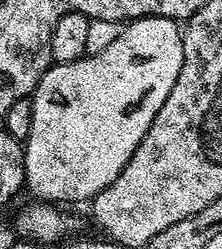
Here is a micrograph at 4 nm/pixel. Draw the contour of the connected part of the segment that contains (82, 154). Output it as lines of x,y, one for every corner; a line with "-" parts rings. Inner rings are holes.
135,18
122,29
119,36
115,36
115,40
111,40
111,44
107,44
107,48
103,48
103,52
86,54
85,57
74,62
58,62
49,67
49,71
42,76
31,95
30,132
23,141
25,151
24,189
30,190
34,199
54,204
81,202
84,198
85,201
91,200
99,192
103,192
103,188
107,188
111,184
111,180
115,180
115,176
119,176
119,172
123,172
127,160
131,160
131,156
135,152
135,148
139,148
143,136
147,136
147,132
155,120
155,112
159,112
159,108
163,108
163,100
167,100
167,96
171,96
171,88
175,88
175,80
179,80
179,68
183,68
182,33
182,27
172,18

